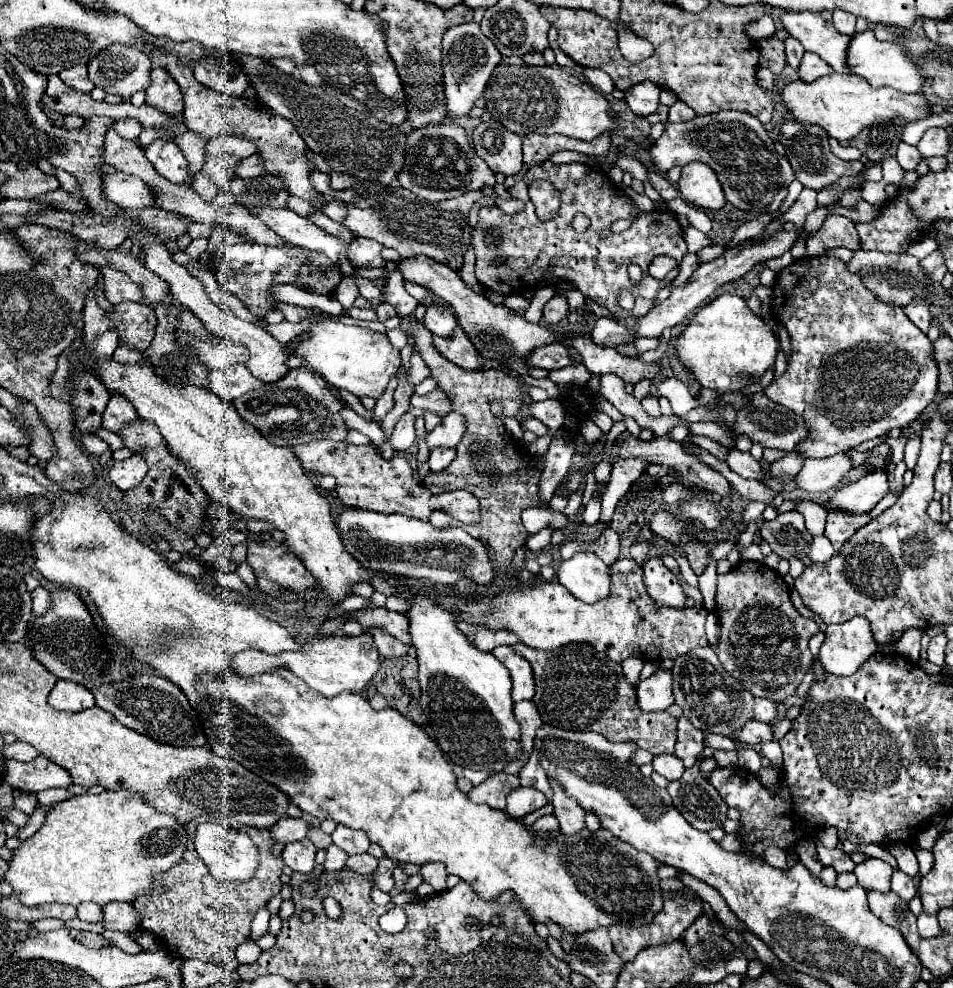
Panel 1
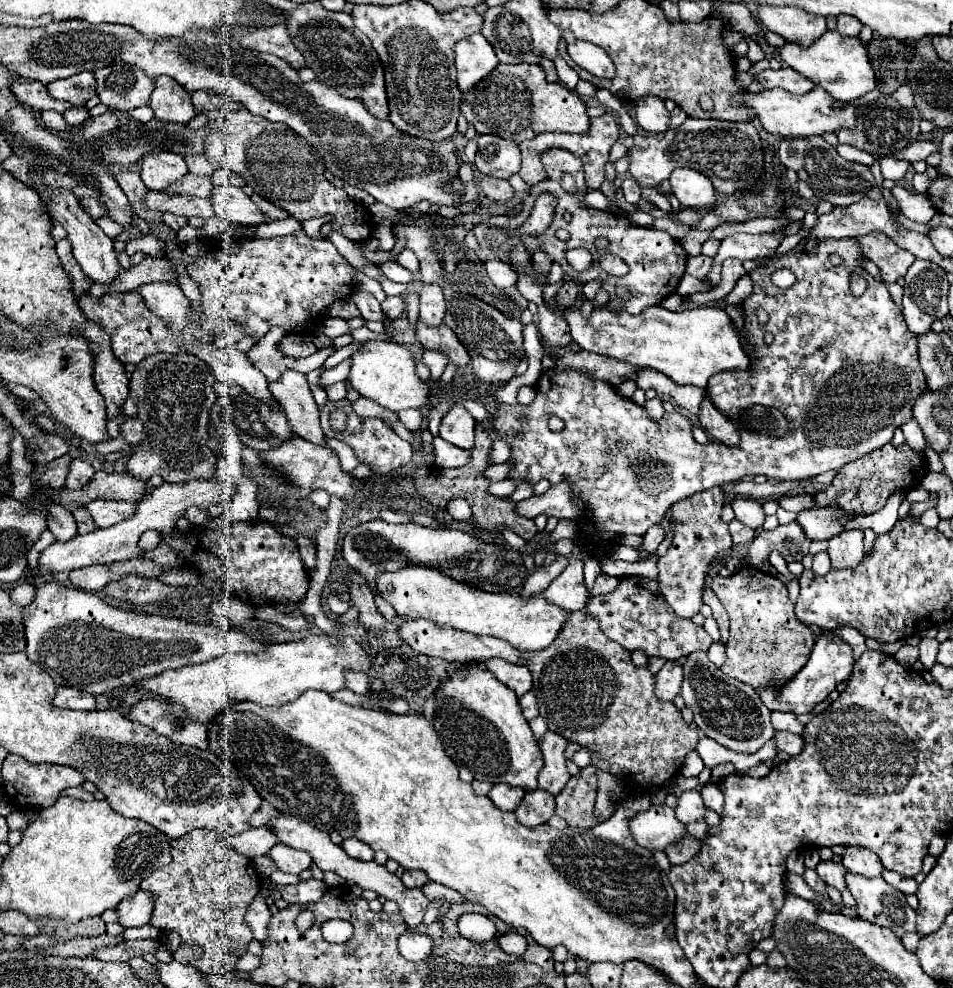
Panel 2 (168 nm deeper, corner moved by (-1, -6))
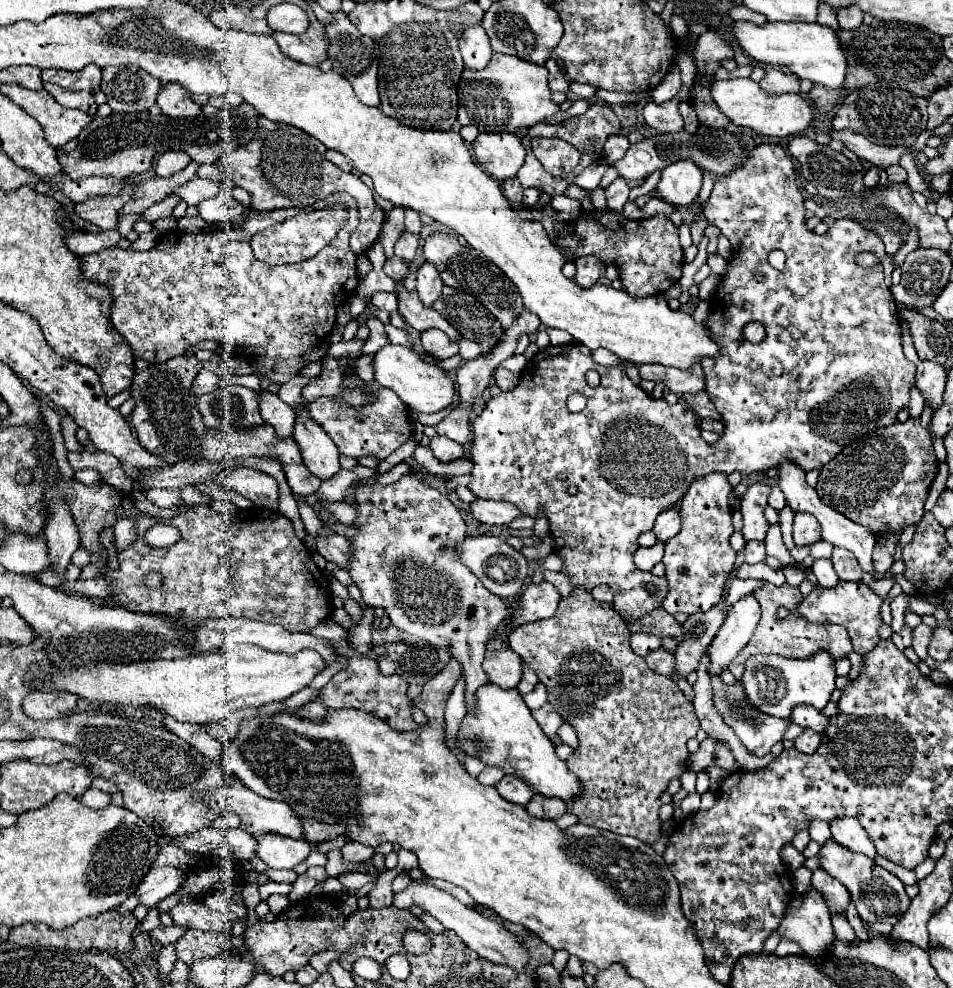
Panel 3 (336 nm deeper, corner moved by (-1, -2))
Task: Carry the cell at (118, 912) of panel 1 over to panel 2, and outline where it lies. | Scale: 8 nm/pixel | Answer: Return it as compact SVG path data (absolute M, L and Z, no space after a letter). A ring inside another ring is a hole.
M138 891L136 895L130 895L130 899L122 899L122 903L116 907L120 913L120 925L122 927L140 927L150 923L150 915L154 909L154 895L146 895L146 891Z

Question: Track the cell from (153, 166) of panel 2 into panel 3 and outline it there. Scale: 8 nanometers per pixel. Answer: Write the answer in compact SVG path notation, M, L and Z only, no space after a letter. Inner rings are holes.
M168 151L154 161L152 169L158 177L172 177L174 173L182 171L188 163L190 163L190 157L184 151Z

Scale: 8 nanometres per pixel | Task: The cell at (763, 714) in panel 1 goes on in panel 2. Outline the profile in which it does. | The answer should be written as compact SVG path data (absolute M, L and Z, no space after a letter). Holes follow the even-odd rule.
M774 711L772 713L772 727L776 731L792 731L792 733L802 733L804 725L798 721L794 713L784 713L784 711Z

